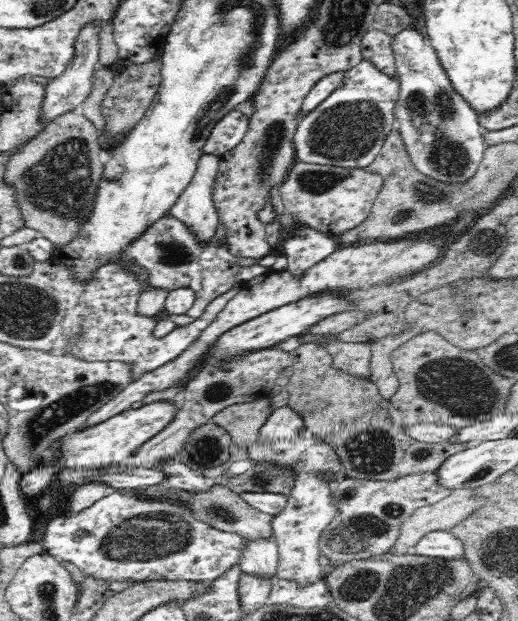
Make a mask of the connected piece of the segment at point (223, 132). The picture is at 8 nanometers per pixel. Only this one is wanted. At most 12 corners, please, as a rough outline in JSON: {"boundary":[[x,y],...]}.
{"boundary":[[230,111],[212,129],[203,153],[221,156],[242,142],[249,119]]}

